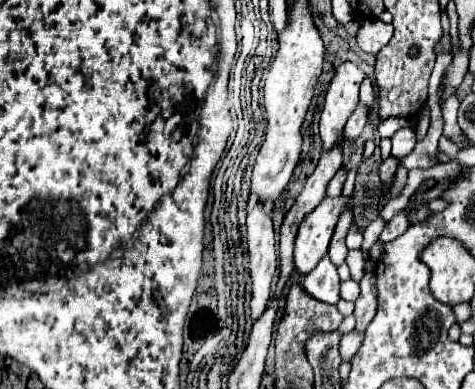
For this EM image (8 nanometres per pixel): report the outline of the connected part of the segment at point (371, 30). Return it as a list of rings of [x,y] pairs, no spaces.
[[[372,17],[372,19],[366,19],[366,23],[360,27],[356,39],[362,51],[378,53],[390,41],[392,31],[394,31],[392,25],[380,21],[378,17]]]

